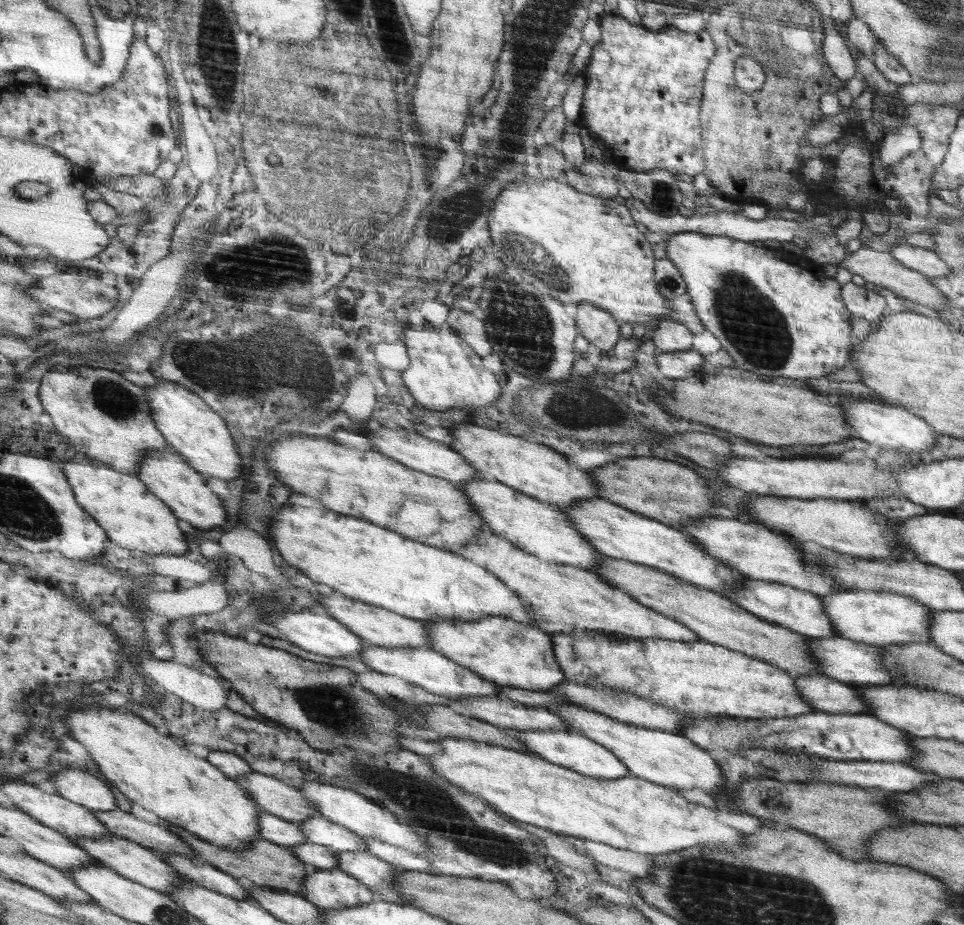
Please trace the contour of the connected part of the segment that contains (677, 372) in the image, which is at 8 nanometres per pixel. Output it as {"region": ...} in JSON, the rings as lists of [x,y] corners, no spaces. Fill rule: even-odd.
{"region":[[[694,349],[656,353],[655,361],[658,370],[669,379],[696,376],[698,372],[704,372],[704,368],[706,368],[704,355]]]}

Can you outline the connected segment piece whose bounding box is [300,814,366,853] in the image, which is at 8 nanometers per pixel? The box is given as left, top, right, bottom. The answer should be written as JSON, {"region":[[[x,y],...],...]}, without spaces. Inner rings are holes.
{"region":[[[318,814],[300,822],[300,829],[309,842],[329,846],[335,851],[366,853],[366,836],[360,836],[349,828],[330,822]]]}

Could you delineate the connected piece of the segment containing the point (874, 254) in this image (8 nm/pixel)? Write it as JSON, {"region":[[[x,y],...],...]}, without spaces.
{"region":[[[863,227],[862,234],[862,247],[853,253],[849,252],[847,258],[837,264],[838,267],[842,265],[852,274],[858,274],[868,282],[881,285],[884,288],[892,290],[897,296],[903,296],[908,300],[928,306],[936,311],[948,304],[948,301],[944,299],[944,295],[930,283],[930,279],[925,274],[902,265],[902,263],[899,263],[898,260],[892,257],[890,251],[879,252],[865,245],[864,242],[870,240],[870,235],[872,235],[872,232],[868,228]]]}

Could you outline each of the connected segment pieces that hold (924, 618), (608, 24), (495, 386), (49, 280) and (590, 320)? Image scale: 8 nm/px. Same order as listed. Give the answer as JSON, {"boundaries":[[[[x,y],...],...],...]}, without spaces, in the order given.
{"boundaries":[[[[844,591],[822,596],[822,605],[830,615],[838,636],[873,645],[932,642],[930,620],[936,610],[912,597],[890,591]]],[[[619,15],[604,16],[599,20],[601,30],[601,40],[592,46],[590,63],[581,71],[583,79],[586,81],[583,100],[583,125],[588,128],[595,137],[600,137],[606,142],[607,149],[613,156],[613,162],[621,170],[648,171],[654,168],[664,168],[674,174],[688,174],[688,176],[701,175],[704,172],[704,144],[702,144],[701,125],[699,120],[700,105],[702,98],[702,84],[706,68],[710,64],[710,58],[716,54],[716,46],[712,37],[702,29],[701,32],[683,32],[682,29],[674,28],[672,25],[658,32],[652,32],[641,24],[631,24],[624,17]]],[[[425,322],[420,328],[410,328],[402,332],[410,363],[400,377],[409,393],[426,408],[445,411],[449,407],[464,404],[469,407],[488,407],[502,396],[502,388],[496,376],[482,366],[482,358],[465,340],[457,335],[448,323],[439,327]]],[[[84,269],[82,272],[74,272],[74,274],[72,272],[64,274],[62,272],[61,274],[42,277],[42,282],[38,282],[38,288],[34,288],[30,294],[46,305],[74,313],[76,316],[81,316],[82,318],[100,318],[100,316],[112,312],[117,307],[118,300],[112,298],[112,296],[108,296],[110,294],[108,290],[112,290],[112,288],[106,286],[106,290],[104,290],[102,280],[96,278],[96,276],[98,276],[97,270]]],[[[578,303],[571,308],[581,335],[600,350],[612,351],[620,340],[612,313],[592,303]]]]}

